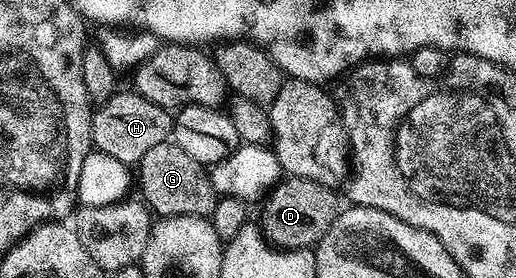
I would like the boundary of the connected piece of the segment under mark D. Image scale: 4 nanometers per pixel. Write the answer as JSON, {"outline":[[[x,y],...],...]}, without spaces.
{"outline":[[[286,177],[269,191],[264,199],[259,225],[262,234],[278,248],[313,248],[337,219],[338,191],[315,180]]]}

